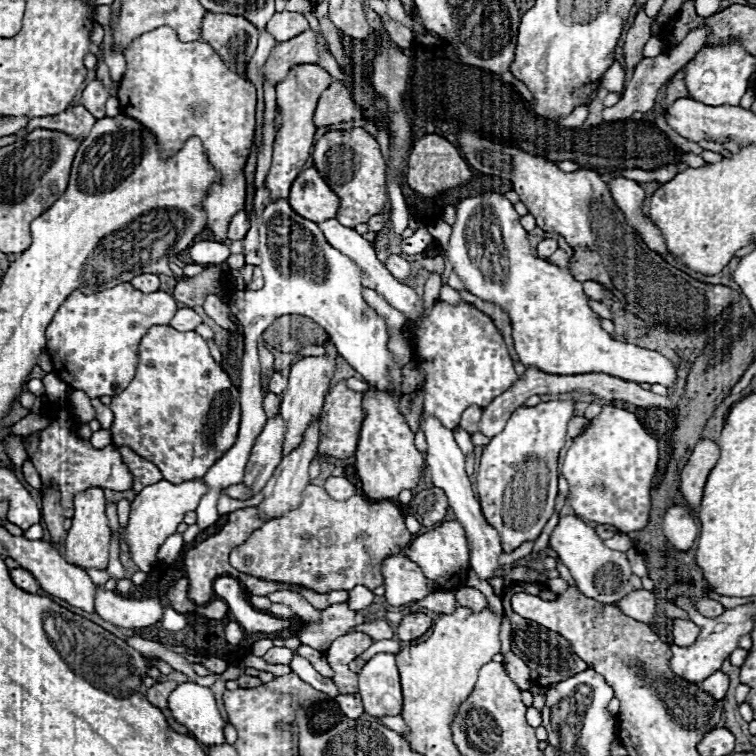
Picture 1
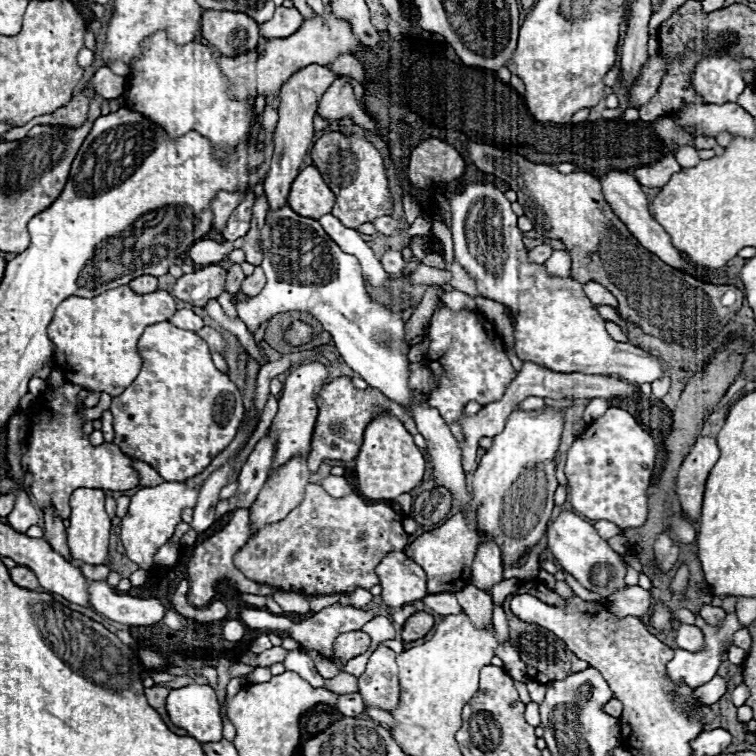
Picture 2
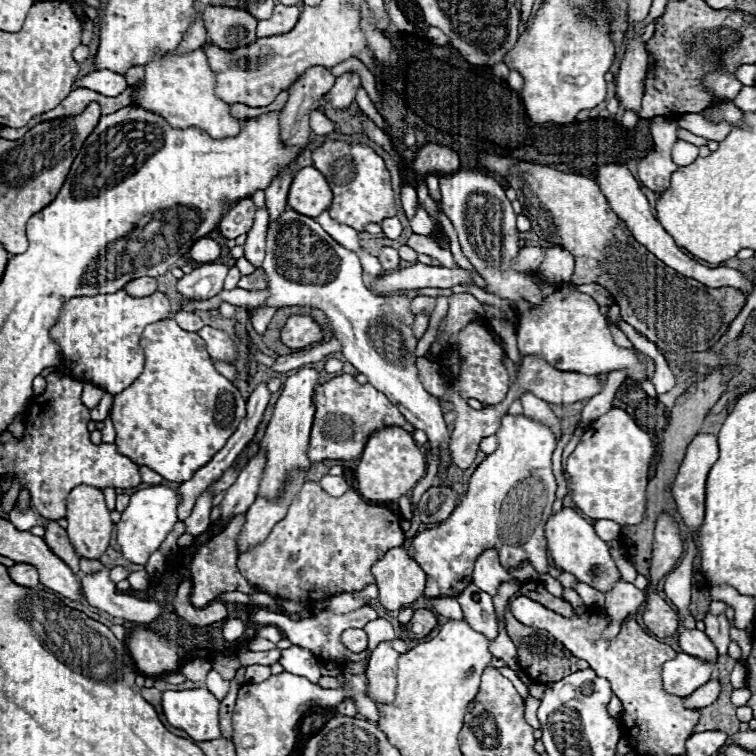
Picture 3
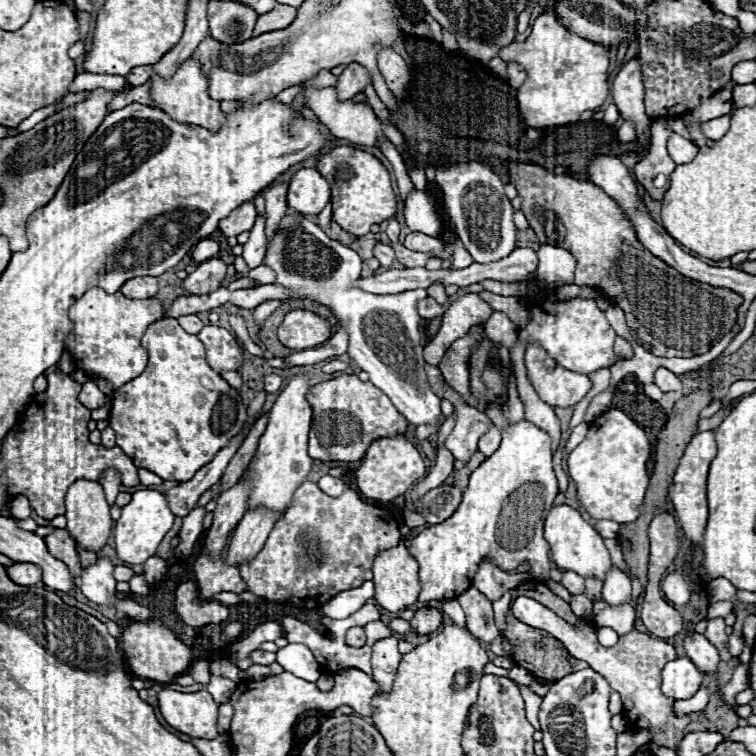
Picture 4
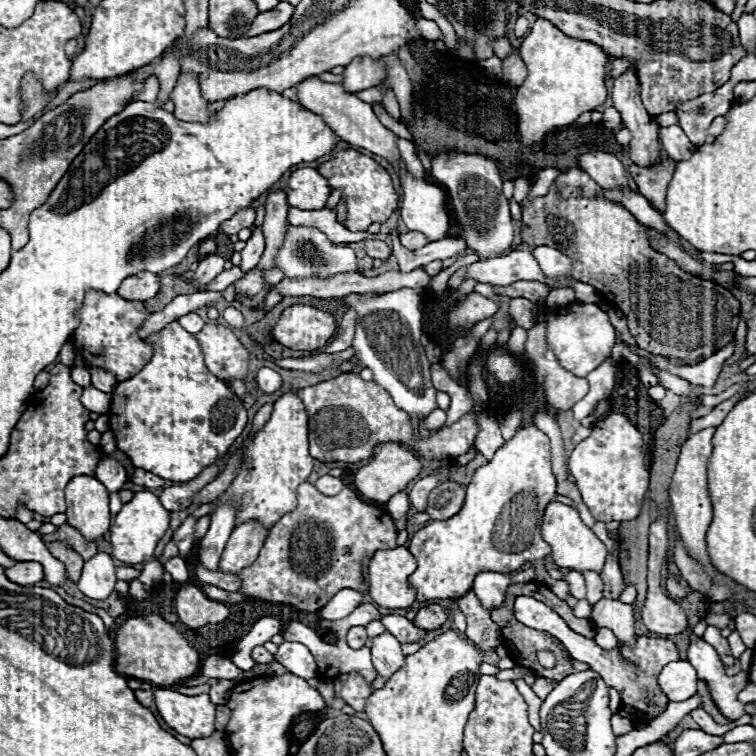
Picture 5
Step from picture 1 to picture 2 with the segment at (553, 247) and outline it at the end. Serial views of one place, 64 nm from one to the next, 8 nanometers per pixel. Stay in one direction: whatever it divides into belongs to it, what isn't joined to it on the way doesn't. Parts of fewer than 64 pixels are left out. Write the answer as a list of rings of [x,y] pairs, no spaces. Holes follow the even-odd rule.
[[[540,244],[540,246],[536,246],[534,250],[530,250],[528,256],[530,256],[532,262],[536,262],[536,264],[544,264],[544,262],[550,258],[552,252],[554,252],[554,248],[552,248],[550,244]]]

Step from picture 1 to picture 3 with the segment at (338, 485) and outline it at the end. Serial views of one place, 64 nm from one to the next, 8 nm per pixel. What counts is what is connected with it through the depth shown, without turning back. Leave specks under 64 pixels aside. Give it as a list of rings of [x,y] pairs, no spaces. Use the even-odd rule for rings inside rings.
[[[326,474],[322,480],[320,480],[320,486],[330,494],[330,496],[342,496],[346,490],[348,490],[348,484],[342,476],[330,476]]]

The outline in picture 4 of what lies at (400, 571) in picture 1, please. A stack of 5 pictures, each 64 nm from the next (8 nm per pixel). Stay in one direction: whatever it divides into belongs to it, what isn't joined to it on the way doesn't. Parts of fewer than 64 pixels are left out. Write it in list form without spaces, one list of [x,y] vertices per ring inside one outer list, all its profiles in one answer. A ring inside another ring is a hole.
[[[404,544],[380,552],[374,560],[372,572],[376,584],[374,598],[382,608],[390,612],[400,612],[418,600],[418,564],[416,560],[412,560]]]

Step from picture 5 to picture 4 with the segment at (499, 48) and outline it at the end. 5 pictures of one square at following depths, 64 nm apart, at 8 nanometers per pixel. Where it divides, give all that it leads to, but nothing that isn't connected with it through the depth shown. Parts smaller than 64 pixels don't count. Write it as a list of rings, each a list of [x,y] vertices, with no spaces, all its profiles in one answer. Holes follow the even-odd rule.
[[[556,12],[540,14],[524,42],[514,42],[500,50],[504,62],[516,62],[526,70],[526,80],[518,88],[518,106],[526,126],[546,128],[578,120],[584,110],[594,110],[608,96],[610,52],[602,44],[590,42],[564,28]]]

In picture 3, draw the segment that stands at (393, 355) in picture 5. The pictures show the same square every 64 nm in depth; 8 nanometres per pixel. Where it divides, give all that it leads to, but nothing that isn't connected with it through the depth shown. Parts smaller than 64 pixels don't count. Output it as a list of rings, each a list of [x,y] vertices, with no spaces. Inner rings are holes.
[[[294,210],[282,212],[278,220],[268,224],[266,258],[262,268],[268,274],[268,298],[256,308],[244,308],[248,318],[268,306],[308,306],[322,310],[332,326],[332,334],[342,342],[346,362],[364,374],[368,384],[386,394],[388,400],[400,408],[404,418],[414,424],[414,428],[426,432],[430,450],[438,460],[444,450],[450,452],[450,434],[446,430],[440,404],[422,388],[414,364],[416,358],[412,352],[416,348],[416,338],[410,328],[414,314],[410,312],[408,296],[374,296],[364,286],[360,258],[336,244],[336,240],[332,240],[314,218],[302,216]]]

